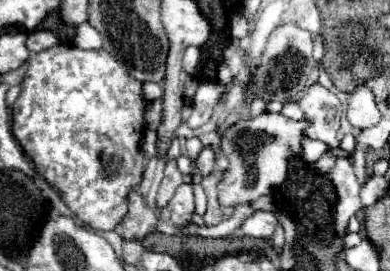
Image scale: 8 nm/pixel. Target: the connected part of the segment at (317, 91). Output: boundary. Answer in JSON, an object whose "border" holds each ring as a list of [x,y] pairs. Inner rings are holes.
{"border":[[[312,84],[304,96],[300,98],[300,108],[304,110],[304,116],[312,120],[308,132],[308,138],[326,142],[330,148],[338,148],[338,130],[342,120],[342,104],[334,92],[324,88],[322,84]]]}

